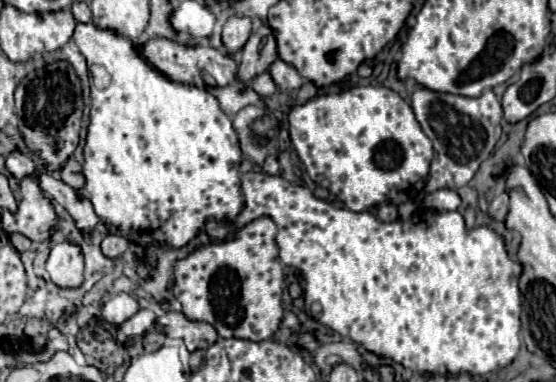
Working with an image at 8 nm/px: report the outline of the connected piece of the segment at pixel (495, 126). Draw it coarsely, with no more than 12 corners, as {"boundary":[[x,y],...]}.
{"boundary":[[418,87],[412,109],[434,143],[426,191],[460,189],[502,135],[492,91]]}

